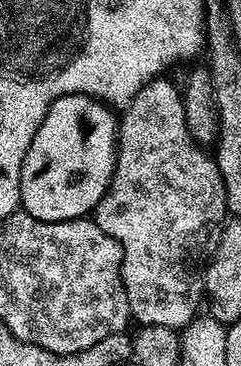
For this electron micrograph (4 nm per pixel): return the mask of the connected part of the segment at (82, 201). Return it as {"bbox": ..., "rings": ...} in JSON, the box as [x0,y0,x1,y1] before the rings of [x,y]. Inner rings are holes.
{"bbox":[21,93,117,222],"rings":[[[81,93],[57,98],[49,106],[21,166],[22,211],[41,222],[82,220],[94,213],[115,173],[117,116],[102,100]]]}

